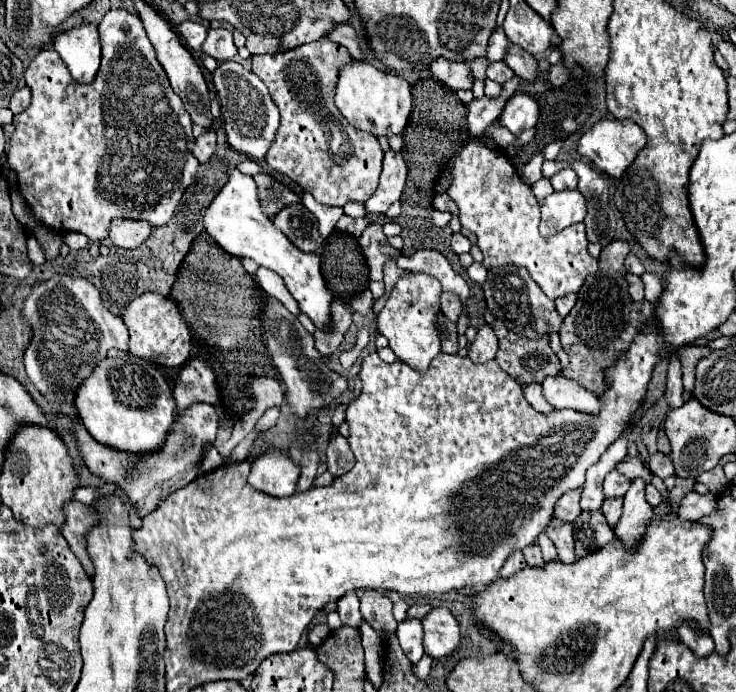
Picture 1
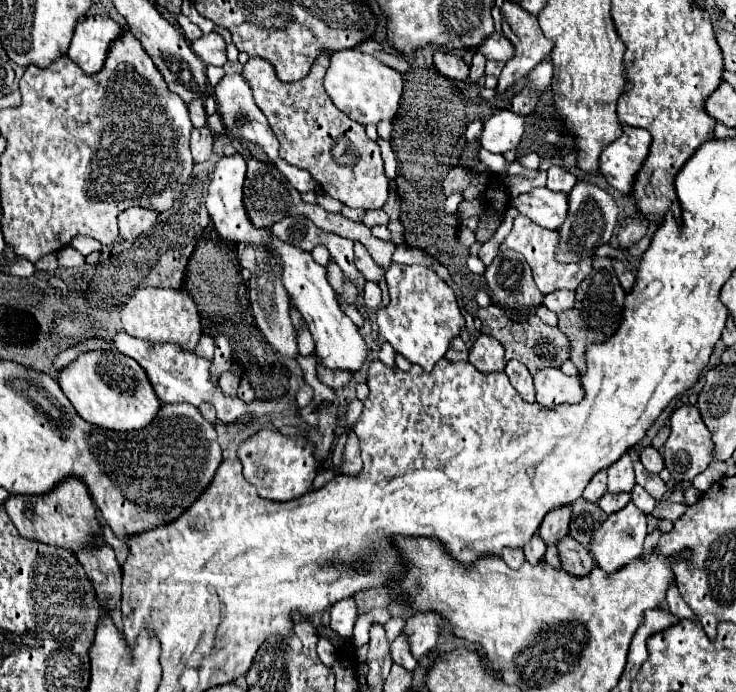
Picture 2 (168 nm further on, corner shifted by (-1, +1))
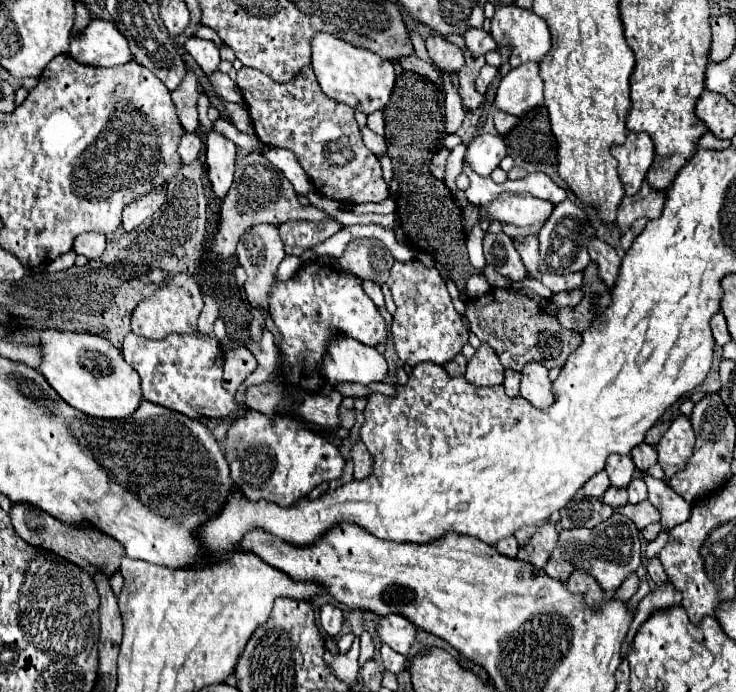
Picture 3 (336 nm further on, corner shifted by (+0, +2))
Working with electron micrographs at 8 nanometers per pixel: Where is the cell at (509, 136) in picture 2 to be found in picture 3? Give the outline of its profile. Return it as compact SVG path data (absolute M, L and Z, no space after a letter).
M492 133L492 135L480 135L468 145L466 161L478 175L490 177L490 173L498 167L498 163L506 155L508 155L506 139L500 133Z

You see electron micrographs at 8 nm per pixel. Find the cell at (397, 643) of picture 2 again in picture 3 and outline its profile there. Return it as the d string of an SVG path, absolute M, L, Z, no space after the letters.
M380 645L380 659L382 659L384 669L388 669L392 673L400 673L406 667L406 657L392 651L388 645Z

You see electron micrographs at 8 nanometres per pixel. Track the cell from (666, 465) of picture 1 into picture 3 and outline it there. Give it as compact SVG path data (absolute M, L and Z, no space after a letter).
M640 443L640 445L636 445L636 447L632 449L630 455L632 455L632 459L634 459L634 463L636 463L636 467L638 467L640 471L646 471L646 469L650 469L652 465L658 463L656 449L650 447L648 443Z

